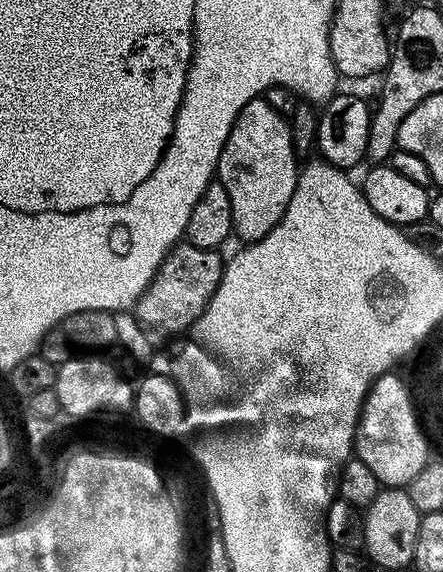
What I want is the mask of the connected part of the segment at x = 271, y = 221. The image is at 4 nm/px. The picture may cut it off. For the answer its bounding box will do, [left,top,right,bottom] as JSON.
[215,96,298,243]

